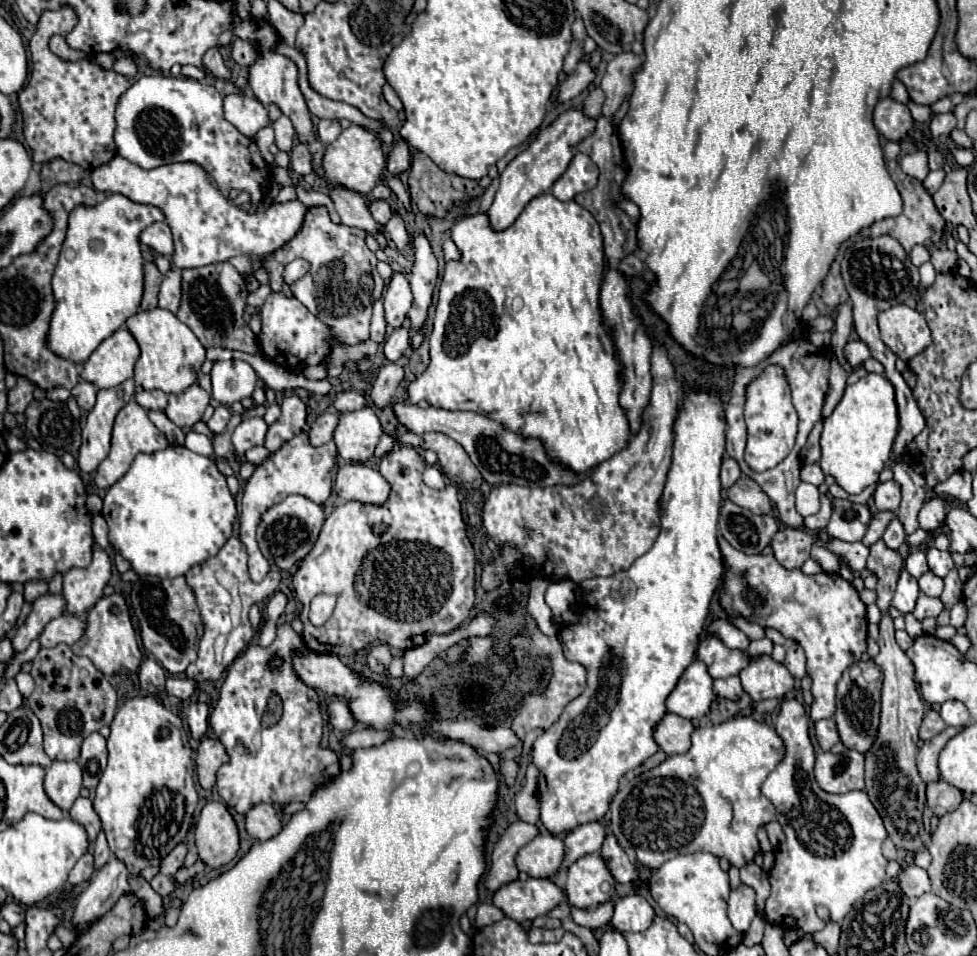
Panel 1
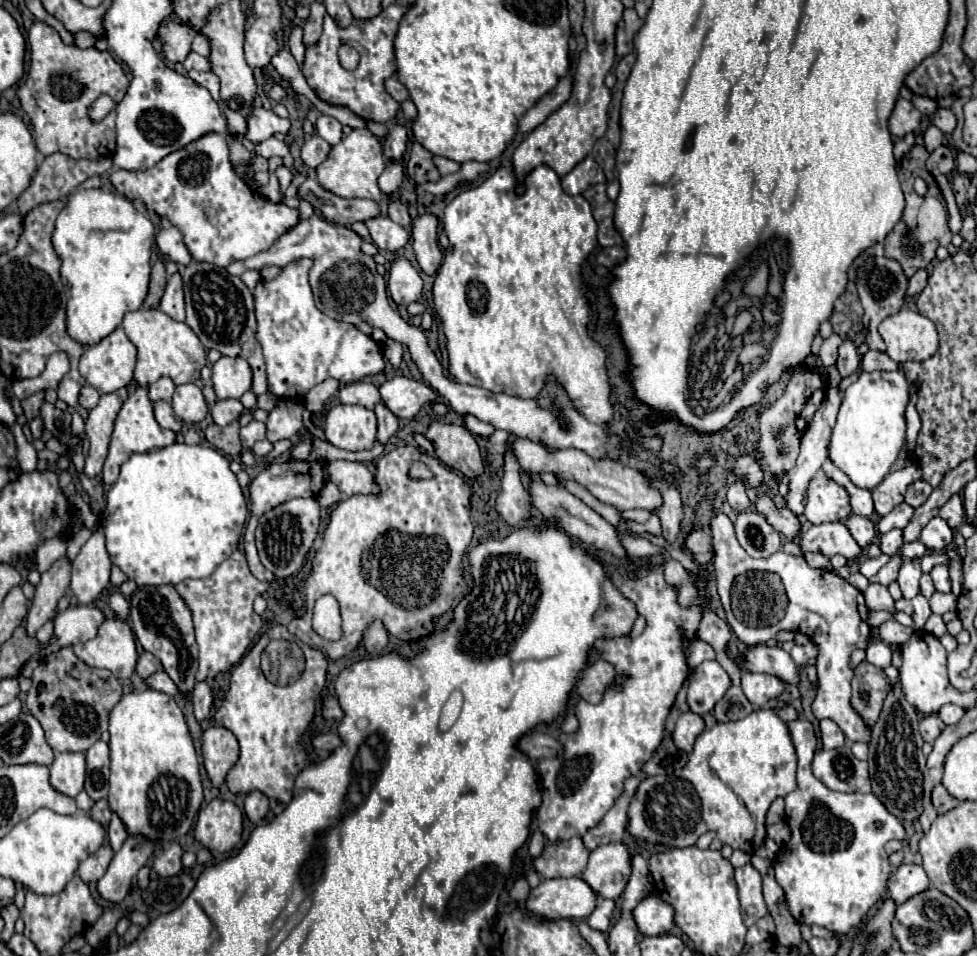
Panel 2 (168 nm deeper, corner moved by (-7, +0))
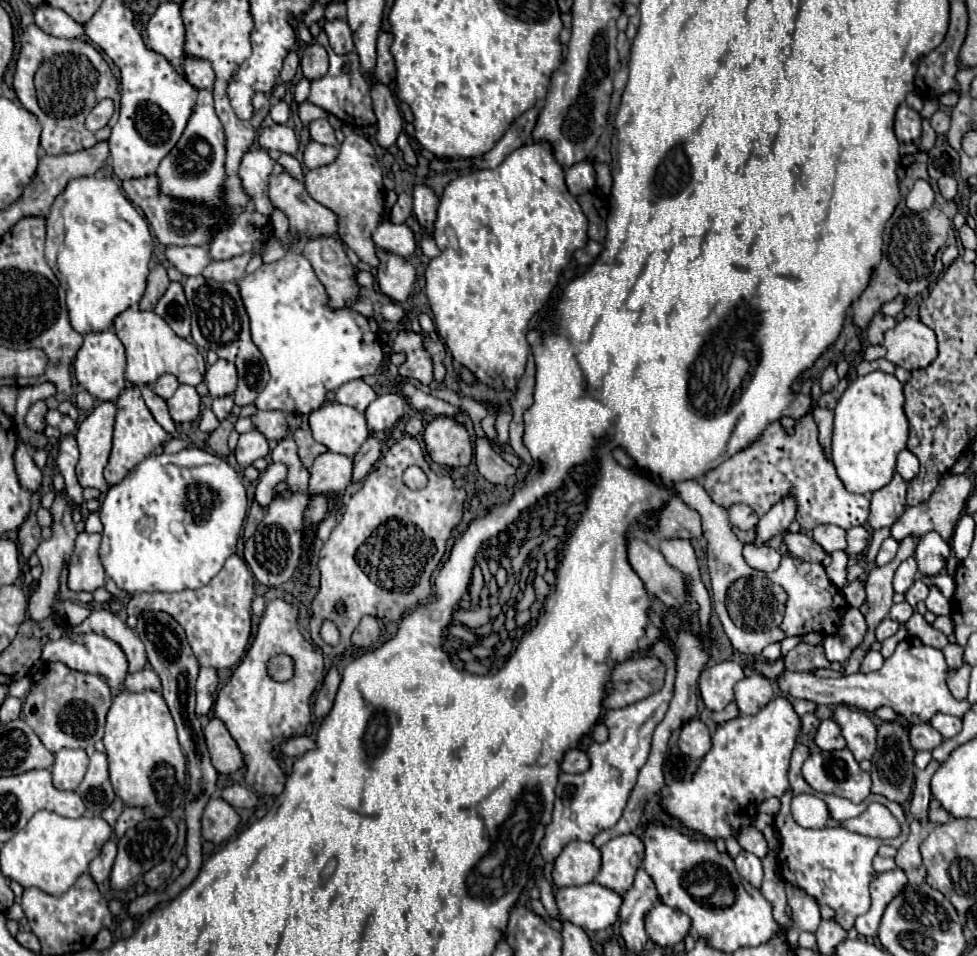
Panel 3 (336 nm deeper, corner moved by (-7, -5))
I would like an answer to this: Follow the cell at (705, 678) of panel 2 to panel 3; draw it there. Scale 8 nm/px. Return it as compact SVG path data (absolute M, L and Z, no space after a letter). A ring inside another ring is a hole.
M720 662L700 674L700 694L710 710L724 710L734 698L734 684L744 678L744 670L736 662Z

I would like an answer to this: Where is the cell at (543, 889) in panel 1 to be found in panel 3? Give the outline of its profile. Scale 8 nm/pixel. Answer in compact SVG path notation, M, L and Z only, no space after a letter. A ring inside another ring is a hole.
M598 882L584 886L568 886L556 892L560 916L586 932L600 932L618 920L622 896Z

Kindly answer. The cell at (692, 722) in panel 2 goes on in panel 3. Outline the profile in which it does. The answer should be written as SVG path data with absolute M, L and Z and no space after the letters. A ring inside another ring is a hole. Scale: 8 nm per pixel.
M690 720L682 726L680 738L678 738L678 748L682 754L690 756L692 760L700 760L706 756L710 746L712 746L710 732L708 732L708 726L704 722Z

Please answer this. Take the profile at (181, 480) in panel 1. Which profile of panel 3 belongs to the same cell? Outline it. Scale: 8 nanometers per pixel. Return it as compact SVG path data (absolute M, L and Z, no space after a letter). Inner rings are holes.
M184 448L176 454L158 454L158 456L148 456L144 462L140 462L128 476L110 488L110 492L104 496L102 506L100 506L100 520L102 520L102 544L100 544L100 562L106 570L106 576L116 582L116 586L128 594L138 594L138 592L182 592L182 590L198 590L206 586L224 566L226 558L236 552L238 544L238 534L242 530L244 518L248 510L248 496L246 488L238 476L238 472L222 458L200 450L200 448Z

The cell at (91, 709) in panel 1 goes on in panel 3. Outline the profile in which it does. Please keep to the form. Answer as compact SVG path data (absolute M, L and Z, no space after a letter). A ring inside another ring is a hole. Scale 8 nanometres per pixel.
M52 662L44 664L32 676L32 686L22 704L22 714L26 724L52 754L60 748L84 748L92 752L94 742L104 736L104 720L110 704L110 688L100 676L76 672L62 662Z

